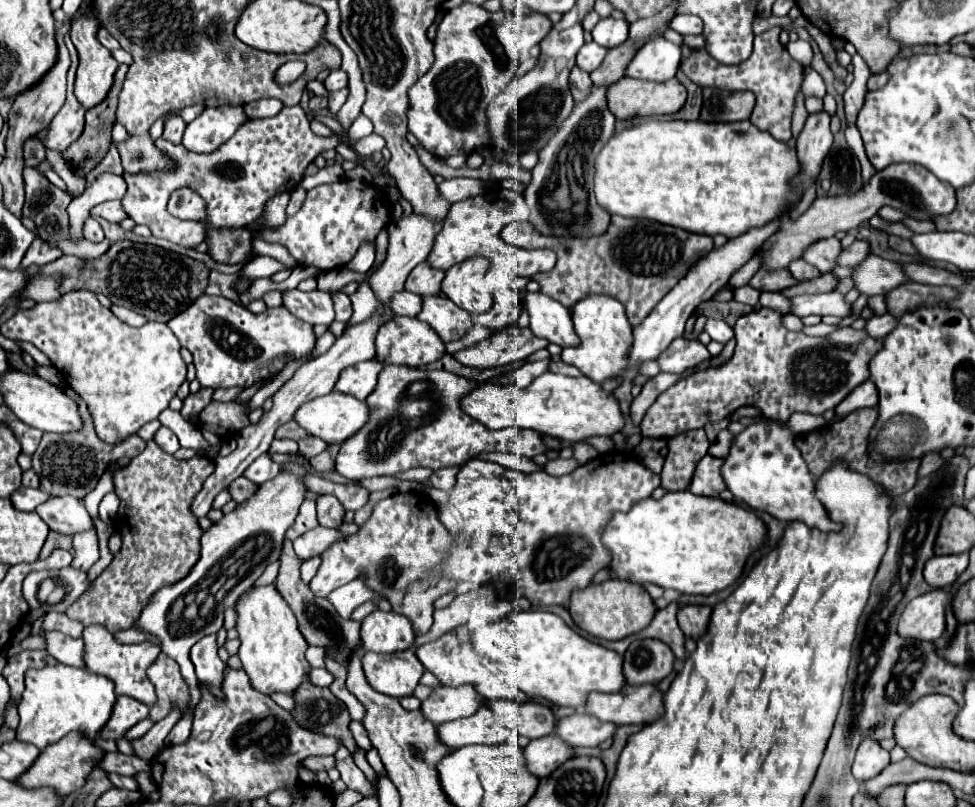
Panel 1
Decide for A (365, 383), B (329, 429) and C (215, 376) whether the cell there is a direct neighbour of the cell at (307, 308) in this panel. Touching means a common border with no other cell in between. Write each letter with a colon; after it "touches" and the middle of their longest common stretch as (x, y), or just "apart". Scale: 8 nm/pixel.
A: apart
B: apart
C: touches (297, 316)

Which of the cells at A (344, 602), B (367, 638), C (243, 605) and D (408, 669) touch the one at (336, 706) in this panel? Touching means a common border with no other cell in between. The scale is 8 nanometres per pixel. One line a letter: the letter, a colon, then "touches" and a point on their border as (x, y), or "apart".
A: apart
B: apart
C: touches (299, 686)
D: apart

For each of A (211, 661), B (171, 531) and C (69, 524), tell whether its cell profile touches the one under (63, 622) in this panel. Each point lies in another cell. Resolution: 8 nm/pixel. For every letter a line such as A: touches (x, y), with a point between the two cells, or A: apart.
A: apart
B: touches (74, 619)
C: apart

